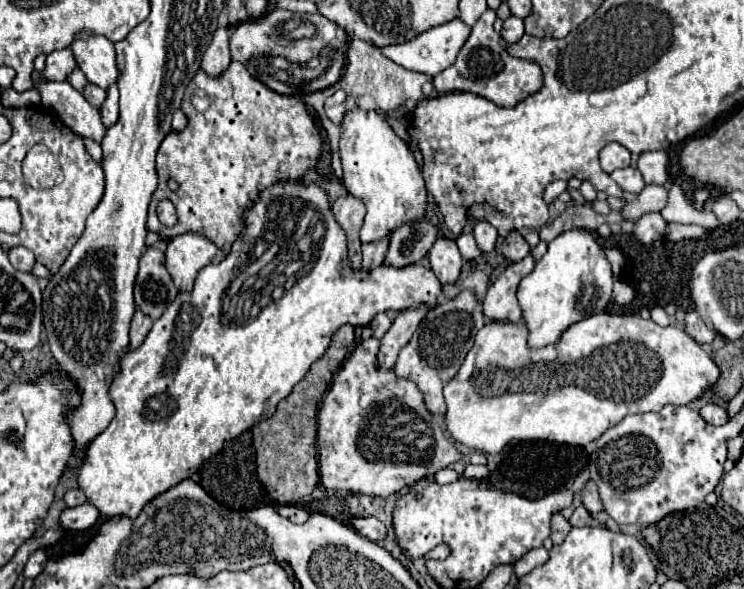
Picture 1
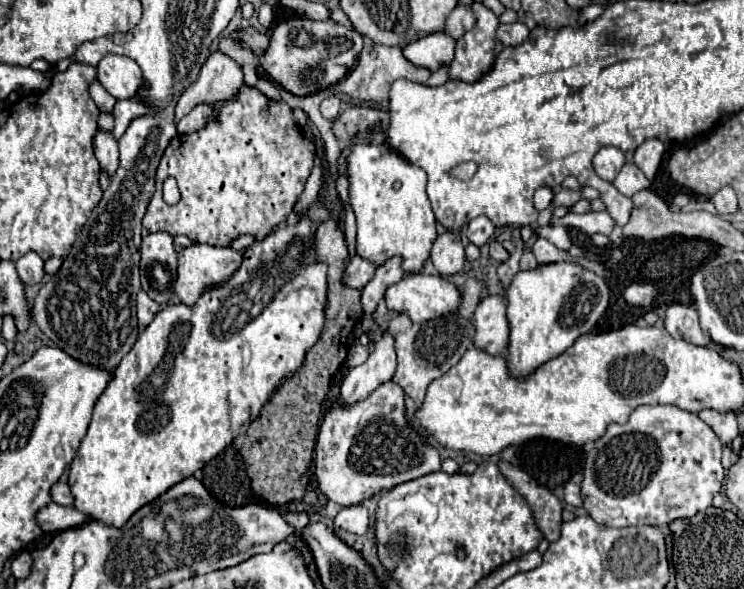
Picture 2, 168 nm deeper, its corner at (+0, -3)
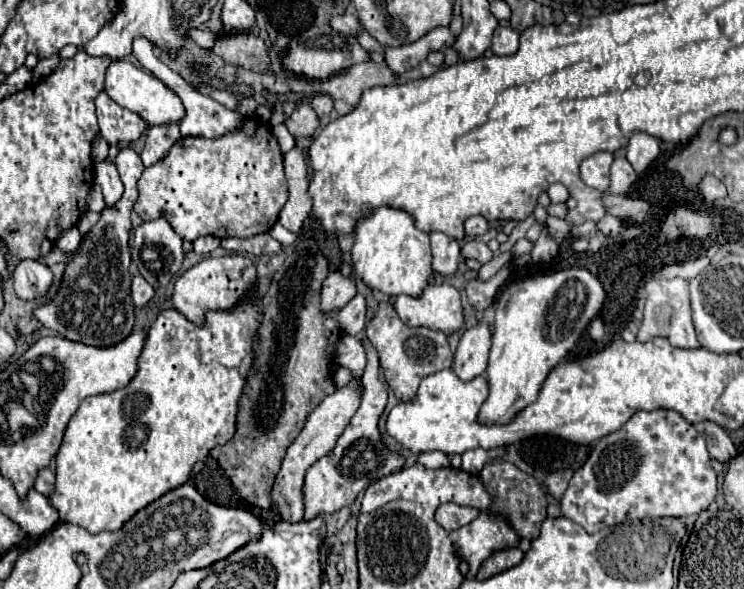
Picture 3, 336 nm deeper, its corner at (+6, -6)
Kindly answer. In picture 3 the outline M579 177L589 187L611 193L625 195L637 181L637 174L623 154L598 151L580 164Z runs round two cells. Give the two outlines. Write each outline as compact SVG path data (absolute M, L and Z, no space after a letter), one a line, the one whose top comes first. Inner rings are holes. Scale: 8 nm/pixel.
M598 151L584 159L580 164L579 177L589 187L607 192L609 187L610 168L616 154Z
M616 154L610 168L610 183L607 193L625 195L631 189L633 183L637 181L637 178L636 171L634 171L626 156Z

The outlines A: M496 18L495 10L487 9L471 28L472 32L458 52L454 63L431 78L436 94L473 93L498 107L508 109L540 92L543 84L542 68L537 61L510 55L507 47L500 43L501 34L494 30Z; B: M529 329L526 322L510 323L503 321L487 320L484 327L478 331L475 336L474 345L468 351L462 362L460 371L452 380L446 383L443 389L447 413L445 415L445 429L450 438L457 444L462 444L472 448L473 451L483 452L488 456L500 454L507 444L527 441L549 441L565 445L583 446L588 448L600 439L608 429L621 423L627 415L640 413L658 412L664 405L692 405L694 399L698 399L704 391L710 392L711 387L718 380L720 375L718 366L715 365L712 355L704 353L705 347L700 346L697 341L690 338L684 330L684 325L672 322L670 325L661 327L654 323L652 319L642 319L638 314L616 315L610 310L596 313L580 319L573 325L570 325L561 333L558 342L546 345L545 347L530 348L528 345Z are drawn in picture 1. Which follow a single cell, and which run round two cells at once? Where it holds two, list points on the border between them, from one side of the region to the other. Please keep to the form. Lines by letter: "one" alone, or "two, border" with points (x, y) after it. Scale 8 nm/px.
A: one
B: one

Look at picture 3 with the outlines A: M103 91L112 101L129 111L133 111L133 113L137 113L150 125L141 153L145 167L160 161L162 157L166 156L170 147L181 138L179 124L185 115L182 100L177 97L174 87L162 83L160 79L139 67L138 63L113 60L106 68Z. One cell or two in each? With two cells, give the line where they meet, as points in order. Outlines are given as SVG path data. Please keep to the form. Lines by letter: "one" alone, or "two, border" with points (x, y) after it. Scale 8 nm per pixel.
A: two, border (178, 124), (171, 121), (150, 126)

